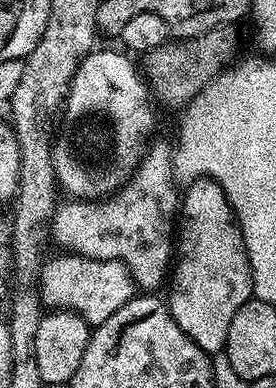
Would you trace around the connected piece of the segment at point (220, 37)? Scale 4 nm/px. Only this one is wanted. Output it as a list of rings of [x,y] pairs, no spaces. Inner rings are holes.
[[[224,24],[220,28],[213,28],[199,36],[168,42],[156,50],[145,53],[146,78],[144,74],[144,80],[153,99],[155,96],[162,104],[179,104],[179,106],[189,104],[201,88],[206,87],[239,55],[237,54],[238,32],[236,29],[234,24]]]

